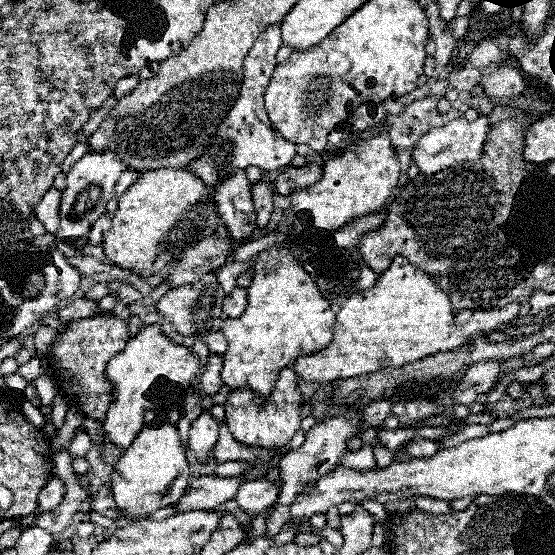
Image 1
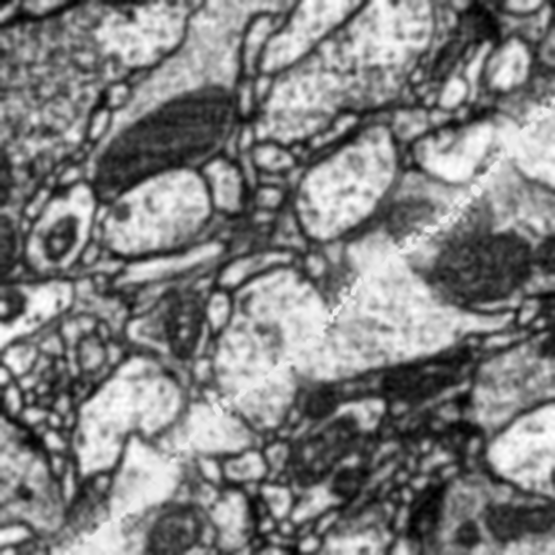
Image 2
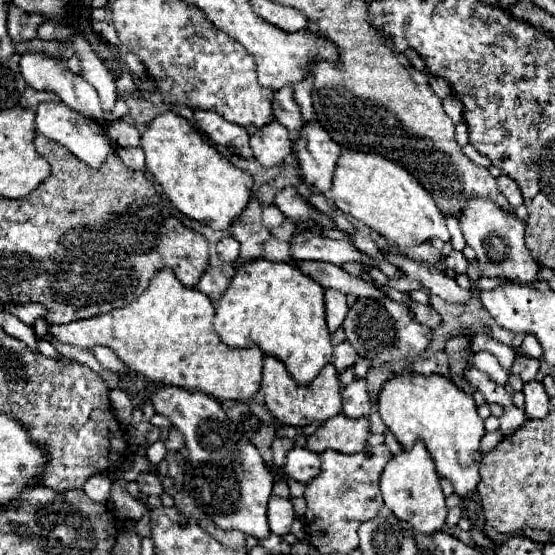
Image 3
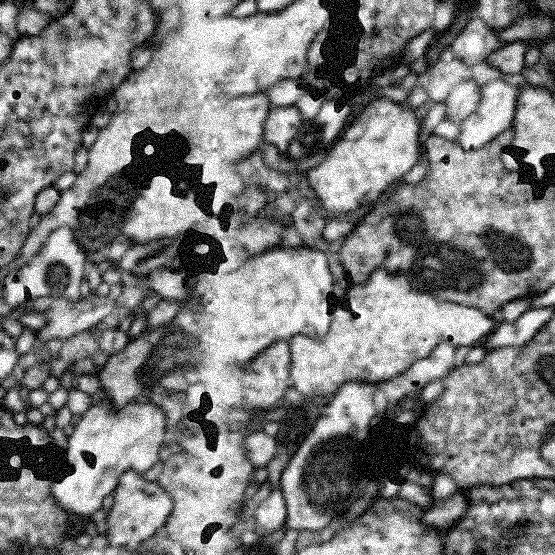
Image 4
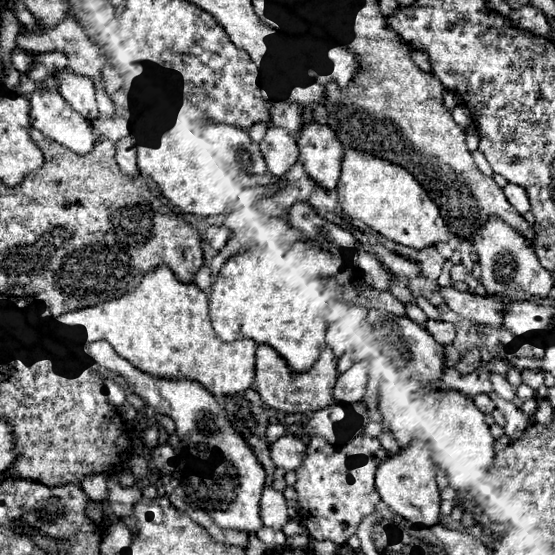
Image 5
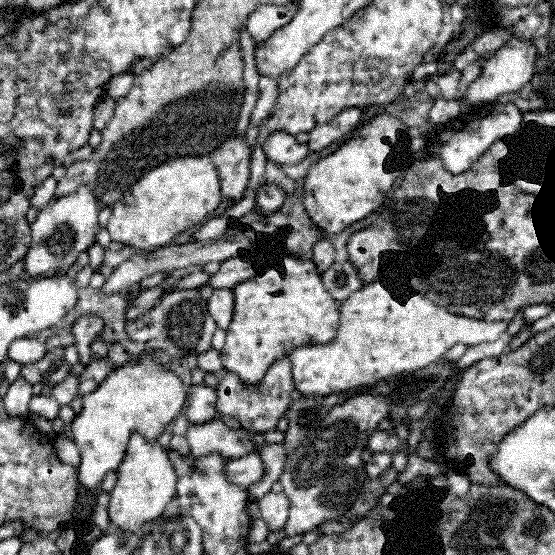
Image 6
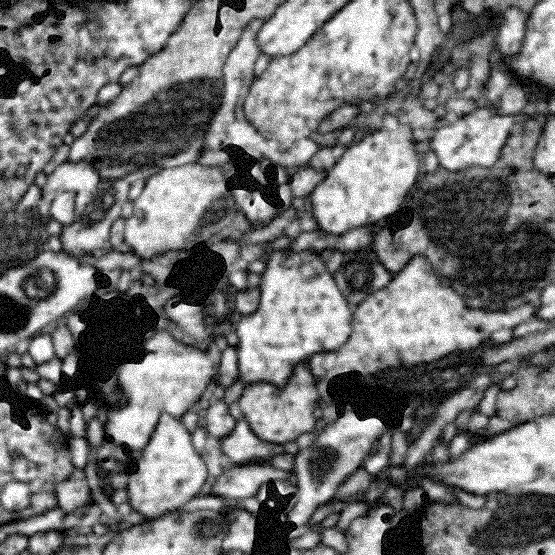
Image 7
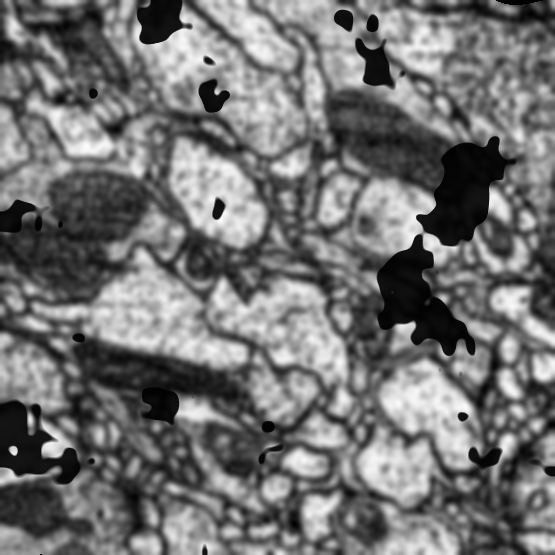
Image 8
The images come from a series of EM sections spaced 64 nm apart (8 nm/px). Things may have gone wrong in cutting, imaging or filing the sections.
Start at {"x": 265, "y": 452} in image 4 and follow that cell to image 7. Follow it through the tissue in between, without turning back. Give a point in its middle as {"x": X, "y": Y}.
{"x": 243, "y": 480}

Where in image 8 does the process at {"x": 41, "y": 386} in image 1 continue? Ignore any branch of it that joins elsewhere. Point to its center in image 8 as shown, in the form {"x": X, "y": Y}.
{"x": 518, "y": 410}

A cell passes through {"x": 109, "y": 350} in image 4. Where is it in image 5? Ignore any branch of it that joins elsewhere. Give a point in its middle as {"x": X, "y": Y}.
{"x": 442, "y": 332}

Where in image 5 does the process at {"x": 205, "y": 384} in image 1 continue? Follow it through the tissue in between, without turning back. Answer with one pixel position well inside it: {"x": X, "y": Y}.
{"x": 339, "y": 336}

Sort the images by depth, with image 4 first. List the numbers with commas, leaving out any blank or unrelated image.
4, 5, 3, 6, 2, 8, 7, 1

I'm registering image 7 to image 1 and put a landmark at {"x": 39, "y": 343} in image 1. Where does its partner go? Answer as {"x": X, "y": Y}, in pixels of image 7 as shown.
{"x": 57, "y": 340}

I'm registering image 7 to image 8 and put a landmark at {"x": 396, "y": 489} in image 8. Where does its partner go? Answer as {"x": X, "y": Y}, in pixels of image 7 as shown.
{"x": 162, "y": 500}

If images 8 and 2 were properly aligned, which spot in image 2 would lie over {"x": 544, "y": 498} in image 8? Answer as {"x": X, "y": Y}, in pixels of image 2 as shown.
{"x": 17, "y": 491}

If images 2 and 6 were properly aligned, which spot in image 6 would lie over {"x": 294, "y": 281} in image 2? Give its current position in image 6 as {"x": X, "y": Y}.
{"x": 300, "y": 274}

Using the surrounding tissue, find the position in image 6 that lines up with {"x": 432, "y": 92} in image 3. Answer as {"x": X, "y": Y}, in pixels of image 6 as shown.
{"x": 122, "y": 92}

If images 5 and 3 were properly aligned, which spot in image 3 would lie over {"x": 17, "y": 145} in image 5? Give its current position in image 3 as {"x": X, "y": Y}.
{"x": 24, "y": 154}

